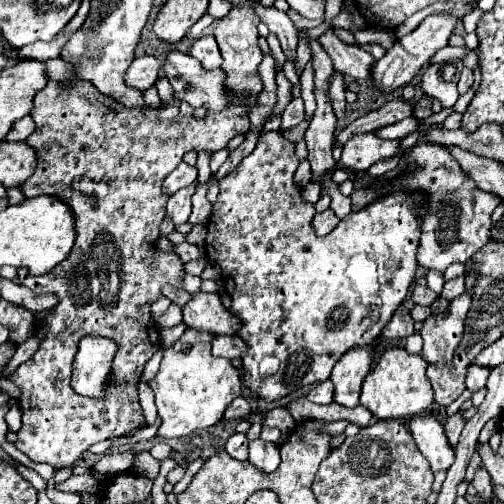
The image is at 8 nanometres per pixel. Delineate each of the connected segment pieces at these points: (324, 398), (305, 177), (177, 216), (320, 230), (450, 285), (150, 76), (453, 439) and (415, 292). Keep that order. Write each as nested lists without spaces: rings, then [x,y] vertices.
[[[330,380],[326,382],[320,382],[316,384],[310,392],[308,392],[308,400],[314,402],[314,404],[330,404],[332,402],[332,392],[334,392],[334,386]]]
[[[302,158],[302,160],[300,160],[300,166],[298,166],[298,170],[296,170],[294,180],[296,180],[296,184],[302,188],[302,186],[306,186],[306,184],[310,182],[310,178],[312,178],[310,164],[308,164],[308,160],[306,160],[306,158]]]
[[[196,182],[190,184],[190,186],[186,186],[186,188],[182,188],[182,190],[178,190],[176,194],[172,194],[168,198],[168,210],[166,212],[168,212],[168,216],[172,218],[172,222],[176,226],[178,224],[184,224],[188,220],[188,216],[192,212],[190,198],[192,198],[194,192],[196,192]]]
[[[326,210],[326,212],[316,214],[312,224],[314,224],[314,230],[316,230],[318,236],[326,236],[326,234],[330,234],[338,226],[338,222],[340,222],[340,218],[332,210]]]
[[[459,276],[455,279],[445,282],[441,297],[449,301],[458,297],[465,291],[465,276]]]
[[[140,56],[130,64],[124,80],[130,88],[136,88],[136,90],[144,92],[144,90],[148,90],[156,84],[158,68],[160,68],[160,64],[154,56]]]
[[[460,412],[446,420],[446,424],[444,424],[444,432],[446,432],[448,444],[450,444],[452,448],[456,448],[456,444],[458,444],[458,436],[460,436],[462,428],[464,428],[464,420],[462,420],[462,414],[460,414]]]
[[[424,276],[418,278],[414,284],[416,284],[416,286],[412,288],[412,300],[414,300],[414,304],[430,306],[430,304],[438,298],[438,294],[432,292],[432,290],[426,286],[426,278],[424,278]]]

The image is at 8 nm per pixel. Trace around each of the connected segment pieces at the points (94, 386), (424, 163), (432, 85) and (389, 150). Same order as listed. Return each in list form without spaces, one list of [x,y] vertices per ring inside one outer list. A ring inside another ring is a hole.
[[[84,336],[78,342],[78,352],[74,356],[70,382],[74,392],[90,398],[104,396],[112,378],[114,354],[114,340],[104,336]]]
[[[418,142],[406,156],[406,170],[398,176],[378,182],[374,180],[374,188],[378,192],[376,198],[388,196],[396,190],[406,192],[422,192],[428,196],[426,210],[420,214],[420,244],[418,244],[418,266],[428,270],[444,272],[452,262],[466,262],[476,254],[482,246],[490,242],[492,228],[492,212],[500,204],[500,198],[488,192],[482,192],[474,180],[456,164],[454,156],[448,148]]]
[[[450,60],[440,64],[430,64],[422,74],[422,92],[440,100],[444,108],[454,106],[458,100],[458,76],[462,72],[462,60]]]
[[[374,132],[352,136],[342,146],[340,164],[350,172],[366,172],[372,162],[392,158],[398,152],[400,140],[382,140]]]

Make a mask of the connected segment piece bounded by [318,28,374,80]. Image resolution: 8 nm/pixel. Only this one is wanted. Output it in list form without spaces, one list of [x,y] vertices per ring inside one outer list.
[[[328,28],[320,38],[318,38],[320,46],[326,50],[326,54],[332,58],[334,70],[342,72],[348,78],[356,78],[356,80],[368,80],[370,78],[370,66],[374,62],[372,54],[362,50],[360,46],[348,46],[344,44],[334,28]]]

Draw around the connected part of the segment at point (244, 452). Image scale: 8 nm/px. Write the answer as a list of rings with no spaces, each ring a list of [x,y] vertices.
[[[234,434],[228,442],[226,442],[226,452],[236,458],[236,460],[248,460],[248,440],[244,434]]]

